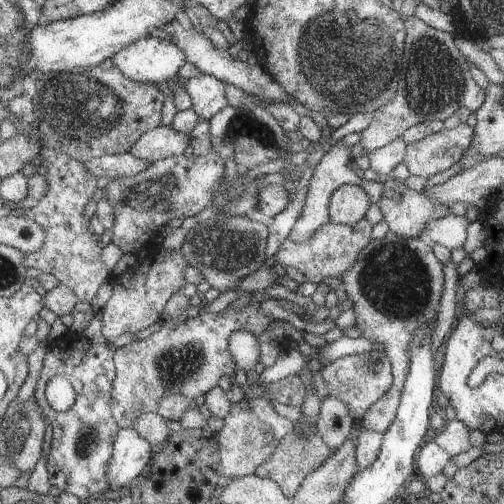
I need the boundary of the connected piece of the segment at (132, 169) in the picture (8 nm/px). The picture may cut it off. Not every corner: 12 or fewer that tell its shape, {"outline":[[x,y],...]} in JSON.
{"outline":[[130,152],[104,155],[84,164],[101,176],[131,177],[149,166]]}

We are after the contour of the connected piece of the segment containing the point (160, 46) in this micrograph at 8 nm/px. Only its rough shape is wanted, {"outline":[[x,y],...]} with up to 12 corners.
{"outline":[[152,36],[111,59],[129,79],[166,85],[186,64],[174,41]]}

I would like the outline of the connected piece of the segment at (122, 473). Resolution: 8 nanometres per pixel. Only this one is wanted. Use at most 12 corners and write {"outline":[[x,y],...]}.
{"outline":[[133,426],[120,428],[109,462],[114,490],[148,464],[152,445]]}

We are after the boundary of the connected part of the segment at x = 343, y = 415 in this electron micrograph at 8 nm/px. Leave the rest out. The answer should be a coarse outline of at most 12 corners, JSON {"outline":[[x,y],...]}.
{"outline":[[322,399],[315,425],[336,450],[354,420],[342,399]]}

